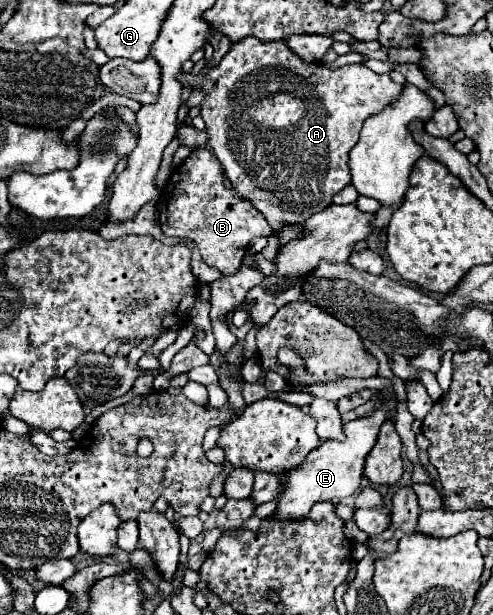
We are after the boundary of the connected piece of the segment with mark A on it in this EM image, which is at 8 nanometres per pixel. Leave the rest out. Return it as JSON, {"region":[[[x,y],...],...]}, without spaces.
{"region":[[[252,36],[232,44],[222,62],[208,74],[182,72],[178,82],[182,88],[206,90],[200,114],[206,122],[208,146],[220,160],[236,196],[258,208],[274,232],[282,224],[304,224],[312,214],[332,204],[332,196],[350,184],[348,152],[358,142],[364,120],[382,112],[402,94],[402,86],[388,74],[376,74],[364,64],[328,70],[324,64],[300,60],[282,40],[262,42]]]}

